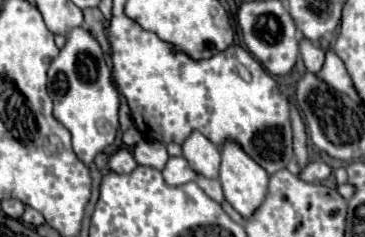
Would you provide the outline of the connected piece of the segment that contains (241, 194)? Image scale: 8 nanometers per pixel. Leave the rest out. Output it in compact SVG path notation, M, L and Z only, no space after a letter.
M231 141L221 147L221 157L219 181L223 185L223 195L243 219L249 219L265 199L269 175Z

